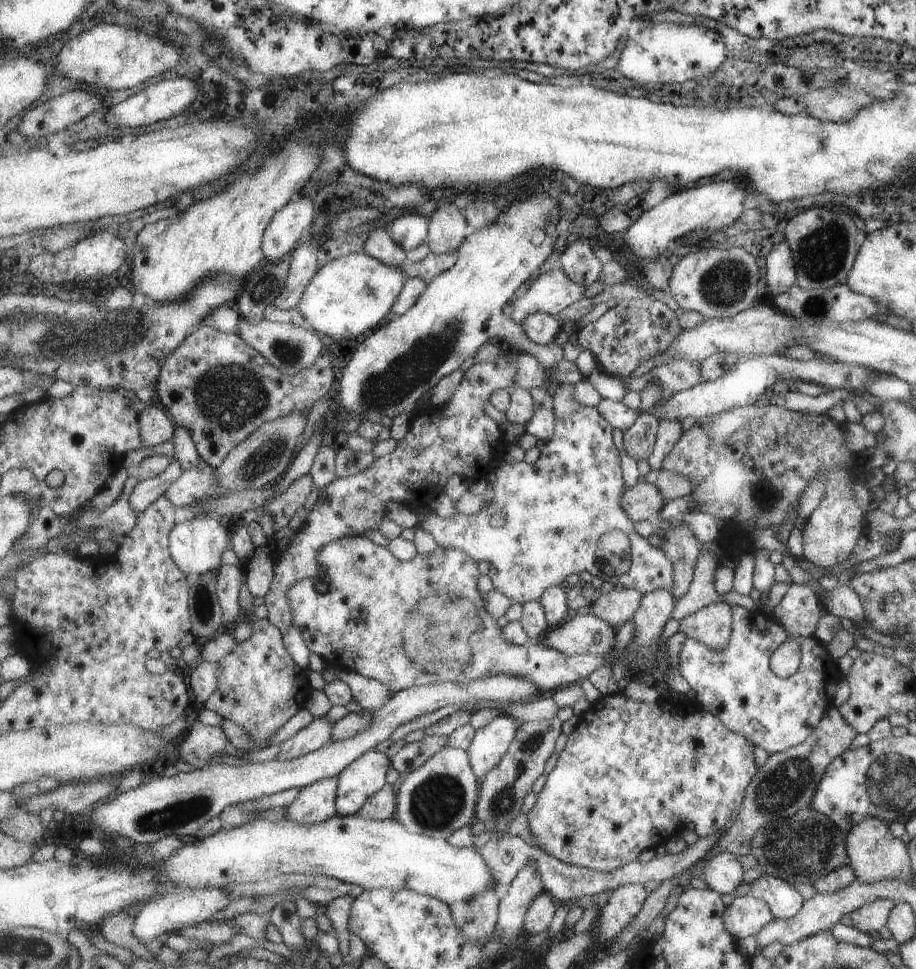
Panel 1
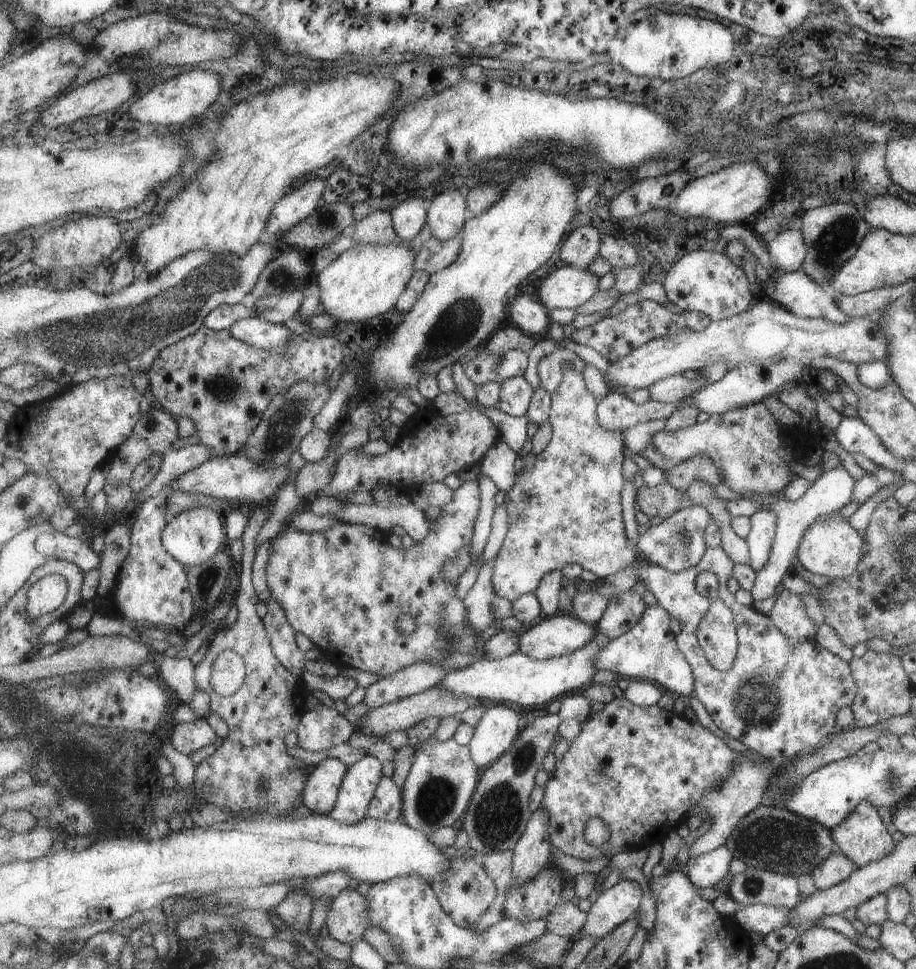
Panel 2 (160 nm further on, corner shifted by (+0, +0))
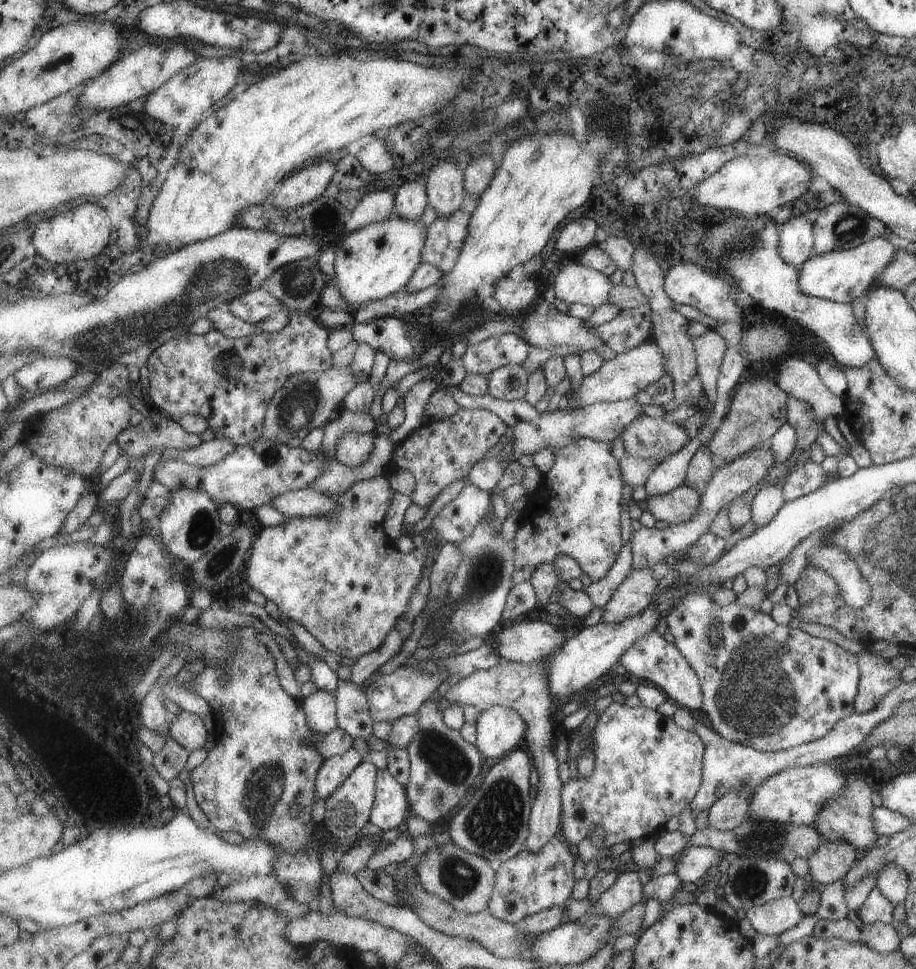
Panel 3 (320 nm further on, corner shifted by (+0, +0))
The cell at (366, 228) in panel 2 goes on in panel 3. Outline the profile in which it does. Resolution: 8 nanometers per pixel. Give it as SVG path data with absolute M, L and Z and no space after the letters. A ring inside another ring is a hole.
M379 189L367 192L350 213L345 227L353 232L370 224L387 220L395 214L395 201L394 190Z

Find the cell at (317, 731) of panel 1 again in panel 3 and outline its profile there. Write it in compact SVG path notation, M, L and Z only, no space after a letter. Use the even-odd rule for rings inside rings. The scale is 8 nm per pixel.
M317 690L302 701L312 731L328 735L338 727L336 695L328 690Z

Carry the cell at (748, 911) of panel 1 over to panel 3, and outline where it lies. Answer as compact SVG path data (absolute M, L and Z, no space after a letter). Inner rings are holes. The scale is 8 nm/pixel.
M789 896L754 906L748 910L747 917L756 932L779 935L796 925L803 918L803 914Z

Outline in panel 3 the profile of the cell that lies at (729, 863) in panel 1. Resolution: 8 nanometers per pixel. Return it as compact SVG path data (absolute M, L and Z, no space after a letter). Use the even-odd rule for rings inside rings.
M685 846L686 850L676 860L676 872L683 882L701 882L703 874L719 862L722 851L711 847Z

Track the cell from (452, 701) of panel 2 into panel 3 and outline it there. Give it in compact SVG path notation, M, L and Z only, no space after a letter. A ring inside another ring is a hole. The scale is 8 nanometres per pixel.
M502 659L499 664L488 669L474 672L467 678L462 678L444 697L442 711L451 704L476 706L481 712L492 706L501 705L521 713L528 724L524 745L532 754L536 768L540 774L538 794L534 802L530 818L530 835L524 848L531 852L539 852L555 835L562 825L564 784L559 778L559 762L553 753L553 743L558 732L558 717L553 710L553 698L549 682L550 660L541 659L532 663Z

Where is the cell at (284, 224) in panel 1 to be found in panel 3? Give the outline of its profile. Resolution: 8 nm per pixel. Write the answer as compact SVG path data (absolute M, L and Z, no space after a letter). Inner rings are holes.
M331 160L301 168L283 180L271 201L285 212L308 205L327 190L337 169L338 164Z

